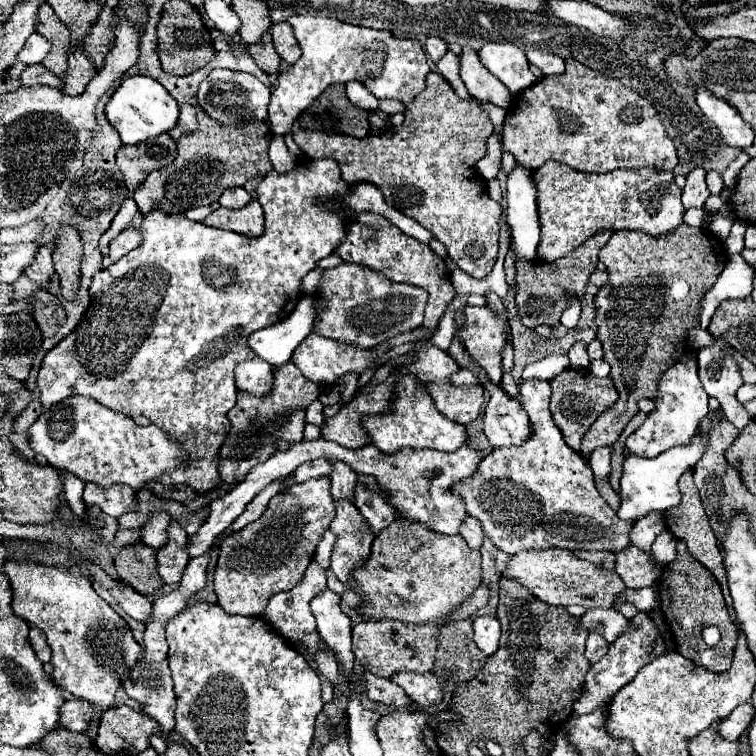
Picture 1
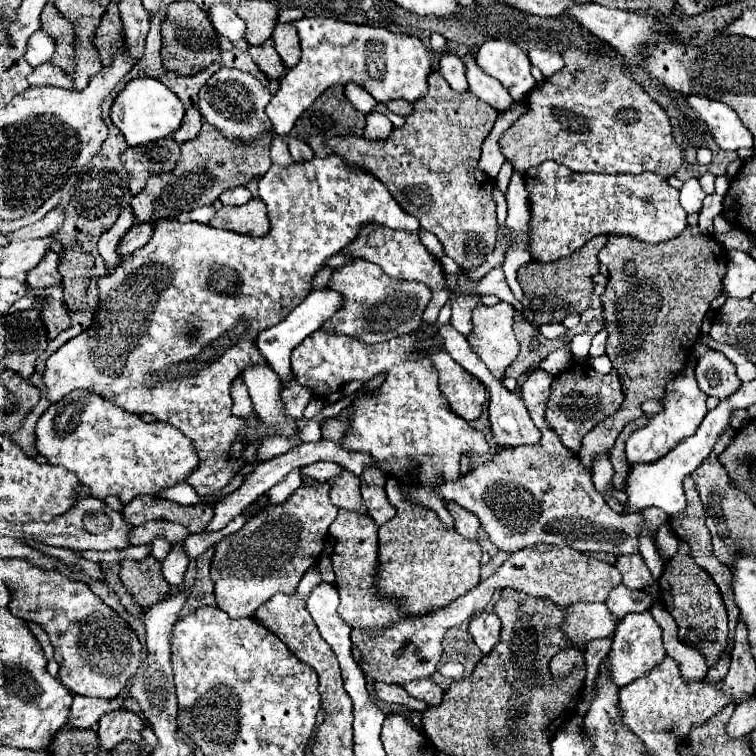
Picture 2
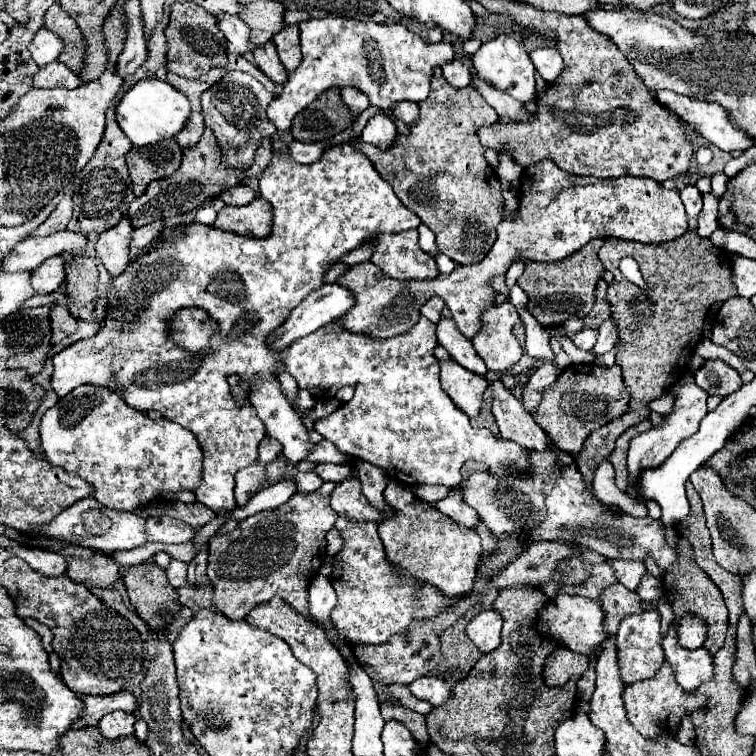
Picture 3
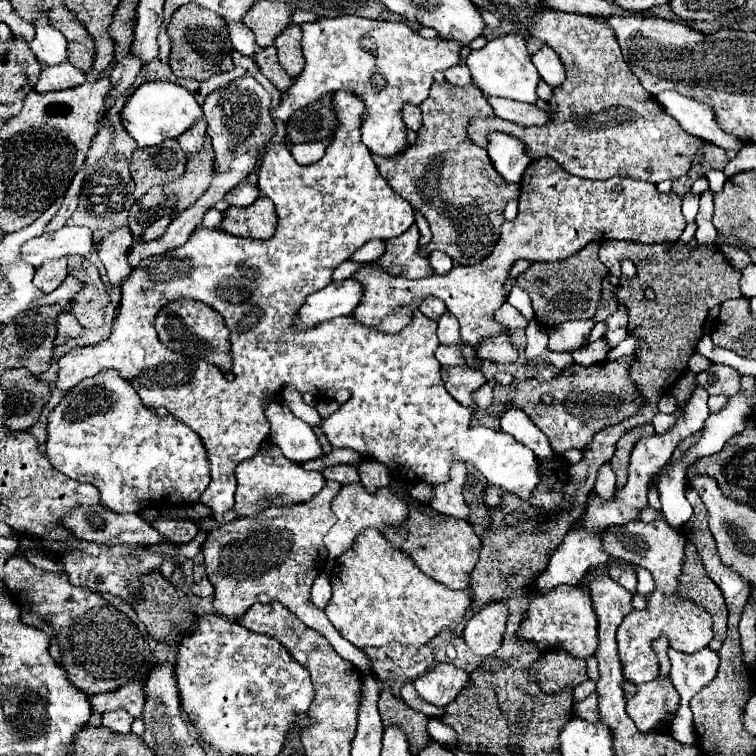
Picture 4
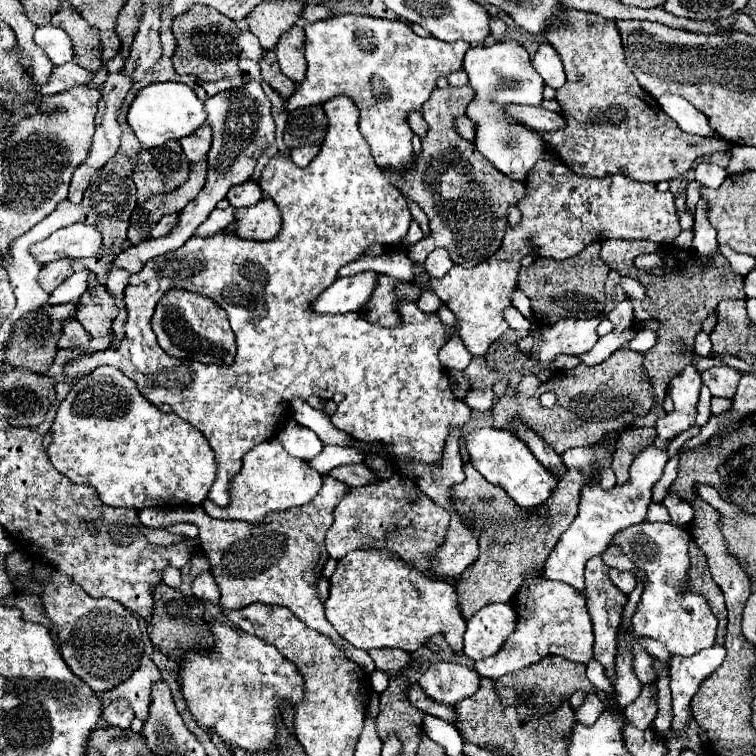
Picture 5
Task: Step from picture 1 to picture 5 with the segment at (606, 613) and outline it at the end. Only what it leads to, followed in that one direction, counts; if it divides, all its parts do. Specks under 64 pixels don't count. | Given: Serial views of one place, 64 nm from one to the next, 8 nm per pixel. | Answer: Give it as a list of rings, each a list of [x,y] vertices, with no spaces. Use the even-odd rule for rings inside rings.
[[[528,576],[528,580],[524,580],[524,588],[520,588],[510,604],[514,604],[518,616],[516,630],[498,654],[476,662],[476,672],[480,676],[500,678],[504,674],[536,664],[540,662],[540,658],[552,654],[582,664],[588,664],[592,660],[592,620],[586,610],[586,598],[582,592],[568,584],[544,580],[542,576]]]

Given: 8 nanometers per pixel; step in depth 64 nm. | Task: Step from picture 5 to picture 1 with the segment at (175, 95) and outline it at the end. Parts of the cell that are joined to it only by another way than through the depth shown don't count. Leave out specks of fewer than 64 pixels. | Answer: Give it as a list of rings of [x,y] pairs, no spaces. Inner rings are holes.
[[[128,76],[122,80],[122,84],[108,100],[104,112],[106,112],[106,120],[120,134],[120,140],[124,144],[138,144],[168,132],[176,124],[178,102],[168,94],[168,90],[162,84],[158,84],[150,76]]]

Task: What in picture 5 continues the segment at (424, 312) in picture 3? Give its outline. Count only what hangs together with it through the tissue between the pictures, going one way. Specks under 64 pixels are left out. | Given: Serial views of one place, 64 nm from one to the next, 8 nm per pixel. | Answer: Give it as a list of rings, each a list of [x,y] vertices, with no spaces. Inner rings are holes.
[[[424,288],[424,292],[417,302],[418,307],[427,314],[438,312],[440,304],[442,304],[442,302],[438,296],[436,296],[434,292],[428,290],[427,288]]]

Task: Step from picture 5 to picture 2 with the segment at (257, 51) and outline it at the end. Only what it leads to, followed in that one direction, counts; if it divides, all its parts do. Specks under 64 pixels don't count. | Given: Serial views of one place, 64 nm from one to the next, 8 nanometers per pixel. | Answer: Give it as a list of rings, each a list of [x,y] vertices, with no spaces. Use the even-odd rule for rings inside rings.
[[[212,4],[208,8],[208,18],[216,32],[224,34],[230,42],[238,42],[244,38],[246,24],[240,20],[240,16],[226,4]]]

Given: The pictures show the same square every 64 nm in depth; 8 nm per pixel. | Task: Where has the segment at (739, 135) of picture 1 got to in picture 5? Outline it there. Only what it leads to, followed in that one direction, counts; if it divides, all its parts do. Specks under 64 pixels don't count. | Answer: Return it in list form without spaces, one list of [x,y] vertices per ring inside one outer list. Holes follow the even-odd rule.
[[[666,94],[666,96],[660,96],[658,98],[658,104],[662,106],[662,110],[672,118],[676,120],[676,124],[688,132],[688,134],[698,134],[698,136],[708,136],[708,138],[720,138],[708,118],[696,108],[692,106],[688,100],[684,100],[682,96],[676,96],[676,94]]]

